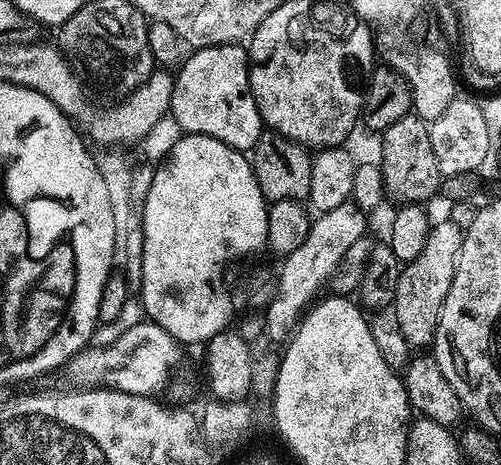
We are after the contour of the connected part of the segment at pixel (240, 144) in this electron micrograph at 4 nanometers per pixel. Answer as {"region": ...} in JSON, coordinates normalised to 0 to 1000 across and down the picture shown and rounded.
{"region":[[[443,92],[383,108],[349,161],[337,247],[349,254],[359,284],[425,295],[469,325],[493,329],[507,320],[529,288],[529,267],[501,204],[495,103]]]}

